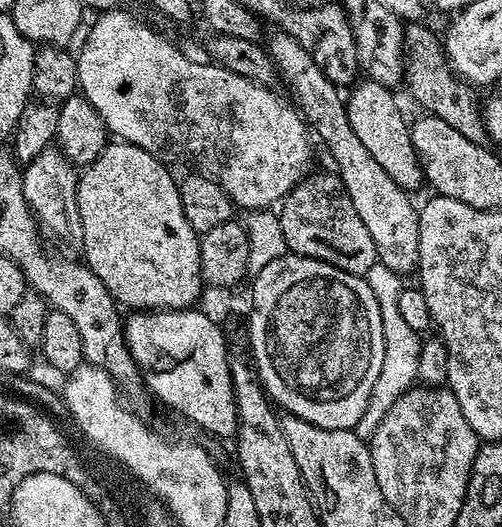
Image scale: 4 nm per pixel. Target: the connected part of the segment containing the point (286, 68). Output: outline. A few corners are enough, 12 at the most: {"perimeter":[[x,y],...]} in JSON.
{"perimeter":[[273,30],[280,83],[333,159],[378,263],[419,262],[418,209],[347,122],[338,85]]}

